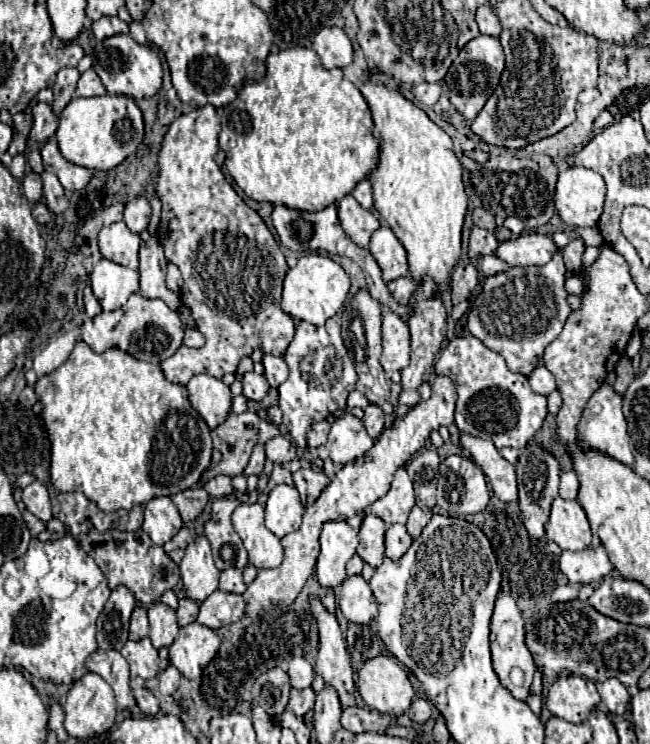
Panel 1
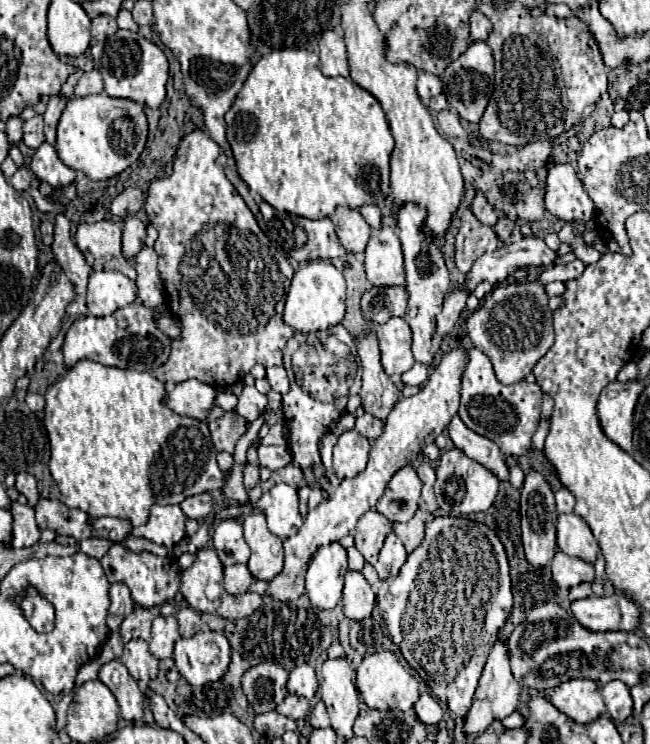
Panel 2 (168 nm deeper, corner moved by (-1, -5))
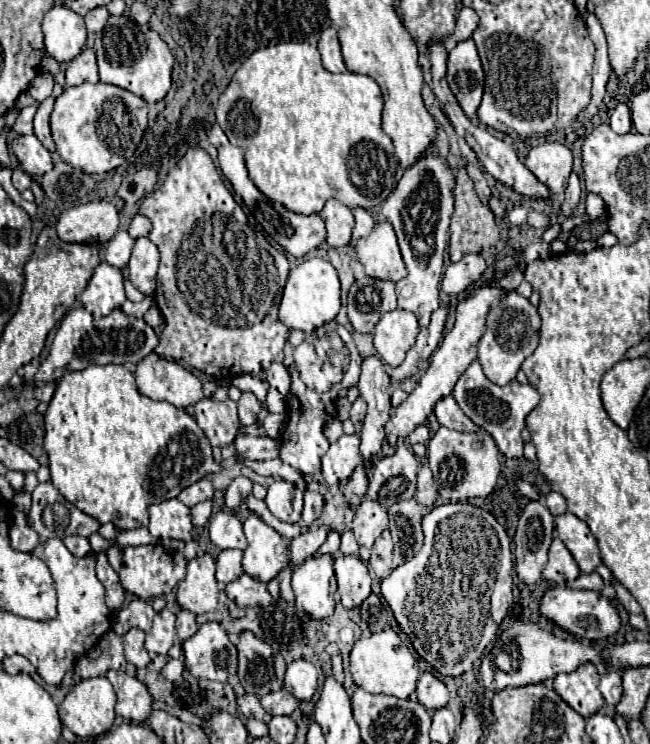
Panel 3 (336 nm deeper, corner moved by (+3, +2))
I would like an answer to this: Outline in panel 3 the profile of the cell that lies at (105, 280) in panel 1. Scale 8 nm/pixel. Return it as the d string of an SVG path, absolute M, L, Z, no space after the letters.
M101 261L91 281L87 283L85 291L81 293L83 307L93 317L103 317L111 313L115 307L123 305L125 291L123 291L123 273L121 269L115 269L113 265L107 265L107 261Z

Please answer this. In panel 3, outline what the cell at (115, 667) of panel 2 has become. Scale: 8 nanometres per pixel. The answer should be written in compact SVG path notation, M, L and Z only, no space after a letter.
M109 669L105 677L111 681L117 693L117 705L115 705L117 715L131 721L145 721L151 715L153 711L151 695L141 681L137 681L125 671L115 671L115 669Z

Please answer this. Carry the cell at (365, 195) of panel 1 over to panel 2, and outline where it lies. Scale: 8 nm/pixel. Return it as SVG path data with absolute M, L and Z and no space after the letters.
M375 204L363 206L363 208L359 208L359 214L365 218L365 222L367 222L373 230L377 230L377 228L381 226L381 212L379 212L379 206L375 206Z

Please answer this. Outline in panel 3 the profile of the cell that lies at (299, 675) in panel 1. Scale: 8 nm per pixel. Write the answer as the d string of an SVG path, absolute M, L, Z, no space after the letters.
M297 659L287 667L285 689L301 701L311 699L311 695L317 689L317 677L319 677L319 673L313 667L313 663L309 663L305 659Z

